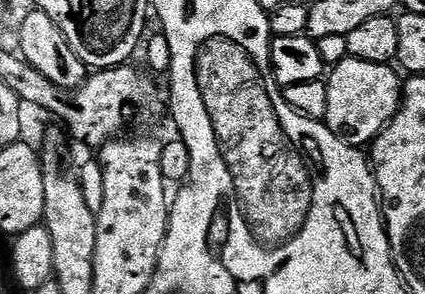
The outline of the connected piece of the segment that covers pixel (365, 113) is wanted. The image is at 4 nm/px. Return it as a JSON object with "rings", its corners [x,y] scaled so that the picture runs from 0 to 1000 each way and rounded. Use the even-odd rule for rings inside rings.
{"rings":[[[816,190],[774,238],[769,296],[769,384],[762,418],[791,463],[835,500],[861,500],[911,435],[918,408],[934,401],[946,357],[948,265],[936,265],[939,238],[918,221],[866,214],[835,194]]]}

